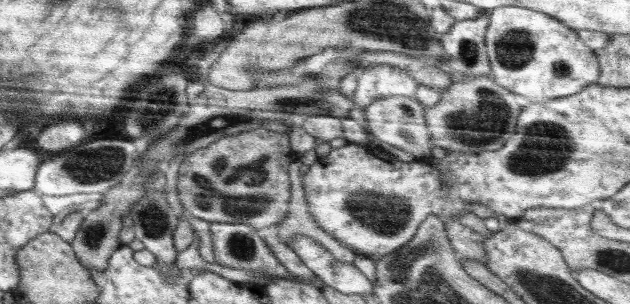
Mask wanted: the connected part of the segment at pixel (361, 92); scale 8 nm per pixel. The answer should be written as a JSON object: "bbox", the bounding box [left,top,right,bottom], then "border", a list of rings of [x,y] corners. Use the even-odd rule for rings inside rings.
{"bbox":[353,66,419,107],"border":[[[373,66],[365,72],[359,72],[359,76],[361,78],[353,102],[361,107],[369,106],[371,102],[375,102],[375,98],[379,100],[391,95],[414,96],[419,86],[417,81],[409,78],[407,71],[396,66]]]}

